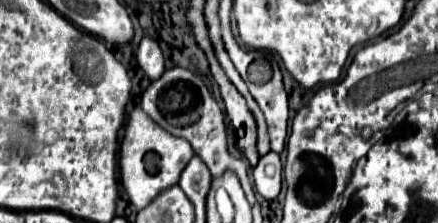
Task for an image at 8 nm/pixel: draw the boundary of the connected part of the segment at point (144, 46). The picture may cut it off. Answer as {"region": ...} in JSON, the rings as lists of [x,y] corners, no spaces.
{"region":[[[147,34],[139,42],[139,46],[135,50],[135,58],[137,58],[137,64],[141,66],[141,70],[149,76],[149,80],[157,80],[163,74],[163,70],[165,70],[161,48]]]}

